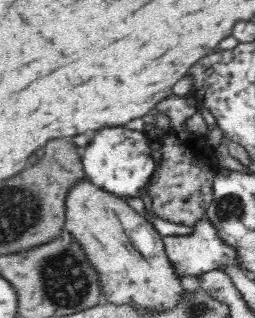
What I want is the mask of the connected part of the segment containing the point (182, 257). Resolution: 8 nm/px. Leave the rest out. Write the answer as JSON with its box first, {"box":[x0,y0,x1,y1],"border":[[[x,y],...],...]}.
{"box":[162,217,236,279],"border":[[[207,217],[201,218],[198,224],[193,226],[192,234],[187,236],[164,236],[162,241],[168,259],[181,279],[185,278],[185,276],[199,277],[203,272],[210,270],[223,270],[226,265],[235,262],[236,252],[234,246],[229,246],[224,243],[223,239],[219,239],[215,227],[211,225]]]}

